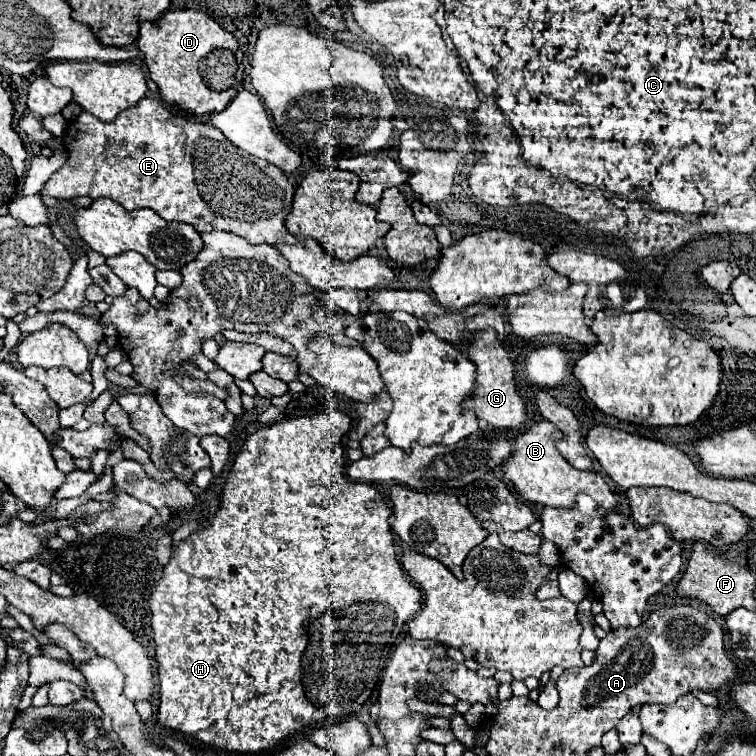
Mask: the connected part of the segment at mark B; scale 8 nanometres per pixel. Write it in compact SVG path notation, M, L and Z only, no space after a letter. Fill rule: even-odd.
M547 420L531 426L515 440L515 448L511 458L503 464L503 472L507 482L527 500L541 506L553 506L553 508L573 508L575 496L585 492L591 496L599 506L605 510L615 510L617 498L607 486L605 478L597 472L581 472L573 468L561 452L557 452L557 440L561 440L561 430L555 424L549 424Z

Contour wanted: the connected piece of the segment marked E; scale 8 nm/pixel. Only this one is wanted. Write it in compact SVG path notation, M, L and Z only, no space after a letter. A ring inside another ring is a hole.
M141 98L137 106L123 110L117 114L113 122L103 122L99 118L93 118L89 112L81 112L65 130L63 134L63 148L67 152L67 162L53 172L53 176L45 182L41 188L41 196L53 196L53 198L79 198L89 196L93 200L97 198L111 198L119 202L125 210L139 210L139 208L153 208L163 220L167 222L187 222L191 224L199 234L209 230L225 230L233 232L237 236L243 236L249 244L297 244L299 240L287 232L285 218L287 212L281 208L277 216L269 216L269 220L253 220L253 224L245 224L245 220L225 220L225 216L217 216L217 212L209 212L209 204L201 200L201 192L197 192L197 184L193 184L193 160L189 160L189 120L184 116L175 116L173 112L161 101L153 98Z

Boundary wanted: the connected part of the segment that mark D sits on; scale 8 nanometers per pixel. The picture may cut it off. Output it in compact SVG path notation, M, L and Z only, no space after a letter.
M169 10L157 22L143 22L137 38L137 48L149 68L151 80L159 86L161 100L167 106L179 106L193 114L217 114L237 94L241 68L237 58L243 58L233 34L223 30L211 16L199 10Z

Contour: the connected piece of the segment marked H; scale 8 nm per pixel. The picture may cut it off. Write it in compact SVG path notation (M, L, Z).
M323 410L315 416L299 416L259 428L247 438L241 452L237 454L229 472L229 480L223 488L221 508L211 518L211 524L193 532L171 554L169 564L163 568L163 578L151 594L151 628L155 638L155 660L159 676L157 726L161 732L185 734L199 744L207 744L223 752L261 754L273 750L289 736L311 726L357 716L363 704L373 696L379 676L385 670L387 660L403 630L403 624L417 610L421 610L421 590L405 576L397 560L391 526L387 522L391 508L383 502L381 494L371 484L353 482L349 476L345 476L343 438L349 430L351 416L337 410Z

